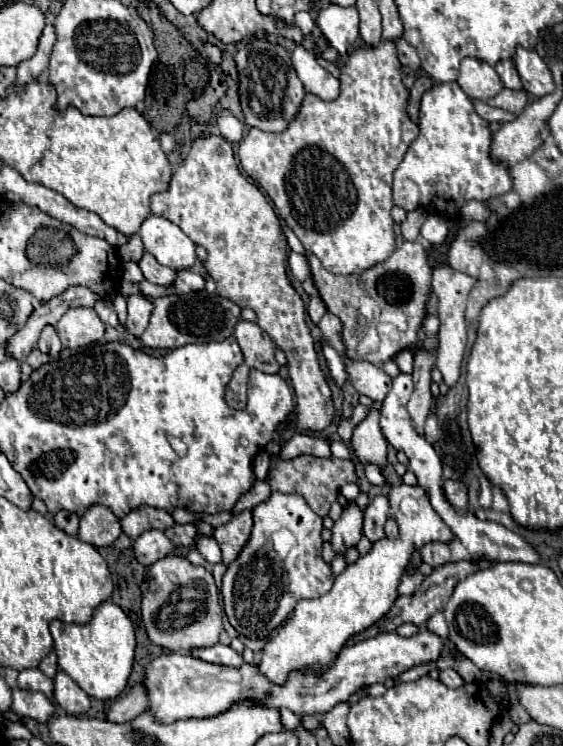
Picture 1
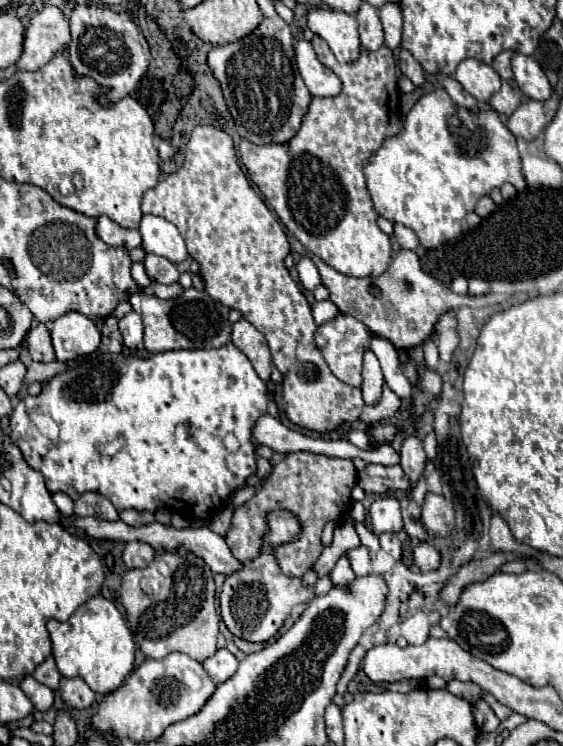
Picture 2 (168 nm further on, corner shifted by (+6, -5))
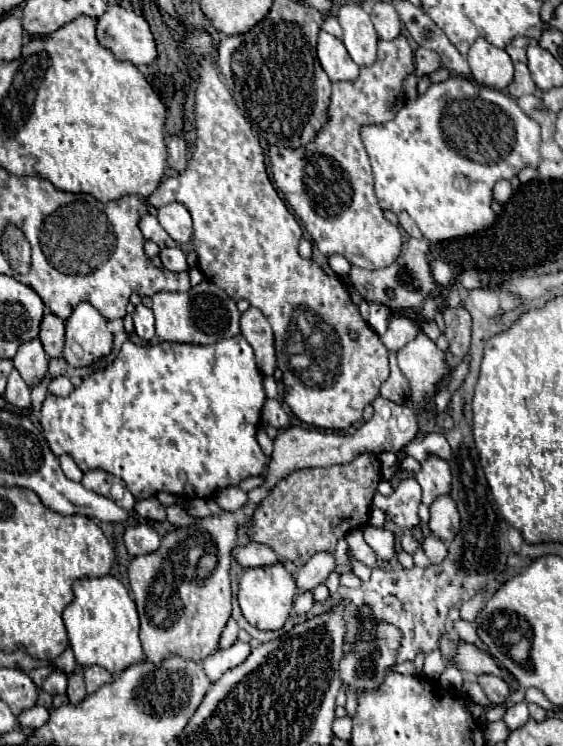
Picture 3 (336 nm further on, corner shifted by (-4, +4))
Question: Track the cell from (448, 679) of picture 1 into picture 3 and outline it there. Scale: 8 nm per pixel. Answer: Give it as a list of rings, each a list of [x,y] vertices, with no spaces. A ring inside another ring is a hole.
[[[482,674],[476,678],[478,684],[484,688],[486,696],[490,702],[494,704],[500,704],[500,702],[506,702],[508,696],[510,696],[510,684],[494,674]]]

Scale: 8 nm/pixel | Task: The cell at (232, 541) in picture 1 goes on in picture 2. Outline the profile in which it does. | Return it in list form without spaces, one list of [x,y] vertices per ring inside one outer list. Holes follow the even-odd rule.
[[[288,453],[278,465],[274,465],[272,473],[266,477],[264,485],[260,491],[242,507],[234,511],[232,525],[228,529],[228,535],[224,537],[232,555],[240,559],[240,563],[246,563],[254,559],[260,553],[260,539],[262,533],[266,531],[266,513],[272,509],[288,509],[296,513],[296,517],[302,523],[302,535],[294,543],[286,543],[276,549],[276,557],[280,563],[280,569],[286,575],[292,577],[302,577],[308,569],[312,569],[312,563],[320,557],[322,543],[322,527],[326,521],[336,521],[342,523],[344,515],[348,513],[346,509],[350,507],[350,489],[356,483],[356,467],[352,465],[350,459],[336,459],[336,457],[326,457],[326,455],[316,455],[316,453]]]

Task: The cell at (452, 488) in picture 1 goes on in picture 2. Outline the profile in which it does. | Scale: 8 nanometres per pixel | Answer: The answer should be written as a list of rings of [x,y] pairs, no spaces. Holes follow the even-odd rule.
[[[428,493],[422,505],[422,523],[430,537],[450,535],[454,527],[454,505],[444,495]]]

